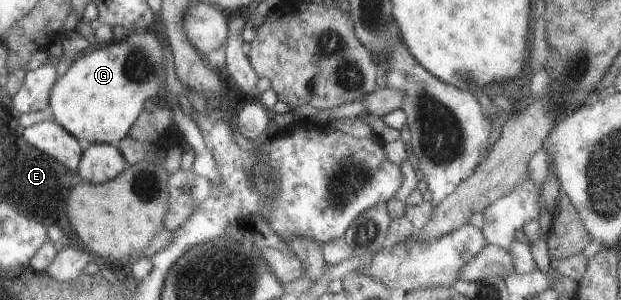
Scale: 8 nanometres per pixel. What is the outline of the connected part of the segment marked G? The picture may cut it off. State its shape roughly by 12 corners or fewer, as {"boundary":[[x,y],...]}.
{"boundary":[[157,29],[73,60],[53,121],[116,146],[166,91]]}

